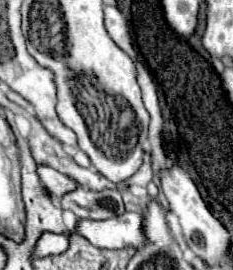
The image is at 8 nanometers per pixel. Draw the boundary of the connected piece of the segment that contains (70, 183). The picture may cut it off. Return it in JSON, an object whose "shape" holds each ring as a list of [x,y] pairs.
{"shape":[[[39,165],[37,171],[39,171],[39,177],[41,177],[43,185],[49,189],[51,195],[63,197],[63,195],[67,195],[67,193],[71,193],[71,191],[77,189],[77,185],[75,185],[73,179],[61,175],[59,171],[53,171],[51,167],[41,167],[41,165]]]}

